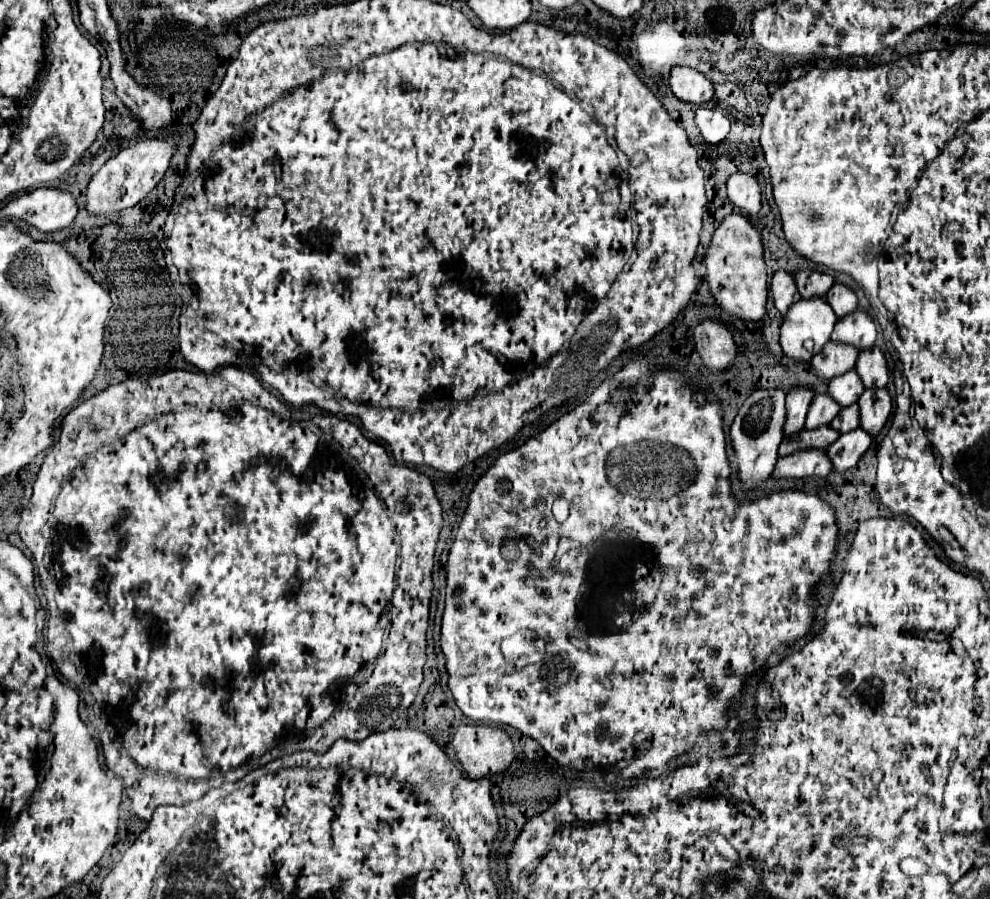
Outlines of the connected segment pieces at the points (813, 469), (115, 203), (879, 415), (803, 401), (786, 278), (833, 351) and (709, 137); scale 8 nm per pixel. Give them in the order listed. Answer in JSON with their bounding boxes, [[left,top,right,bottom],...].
[[772,449,832,481],[86,139,174,215],[858,389,892,435],[784,389,814,437],[770,271,800,315],[810,341,858,381],[696,107,730,143]]

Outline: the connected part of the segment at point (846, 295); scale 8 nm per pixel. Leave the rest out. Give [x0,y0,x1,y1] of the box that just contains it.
[826,283,858,319]

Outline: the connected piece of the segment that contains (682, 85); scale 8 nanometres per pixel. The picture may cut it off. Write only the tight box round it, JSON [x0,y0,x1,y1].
[670,67,714,105]

